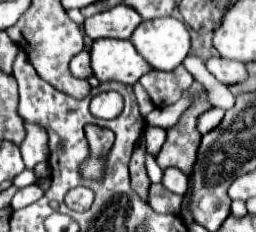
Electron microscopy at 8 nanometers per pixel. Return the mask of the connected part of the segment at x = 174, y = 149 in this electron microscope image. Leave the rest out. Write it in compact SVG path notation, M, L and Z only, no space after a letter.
M201 94L191 108L187 108L187 112L181 116L181 120L169 128L169 138L165 140L163 148L157 154L157 164L165 170L169 166L179 168L181 172L185 172L187 176L191 174L191 164L195 162L197 156L197 148L199 148L199 140L201 134L195 128L197 116L201 112L205 112L209 106L205 104L205 94Z

